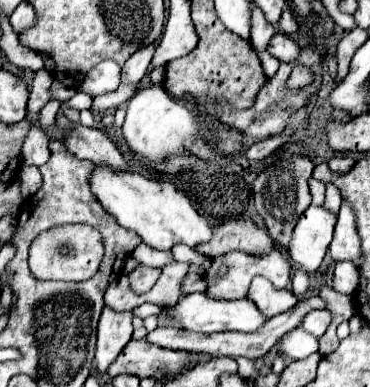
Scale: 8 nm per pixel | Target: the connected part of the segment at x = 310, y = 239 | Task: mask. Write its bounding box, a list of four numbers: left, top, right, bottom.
[288,207,336,275]

